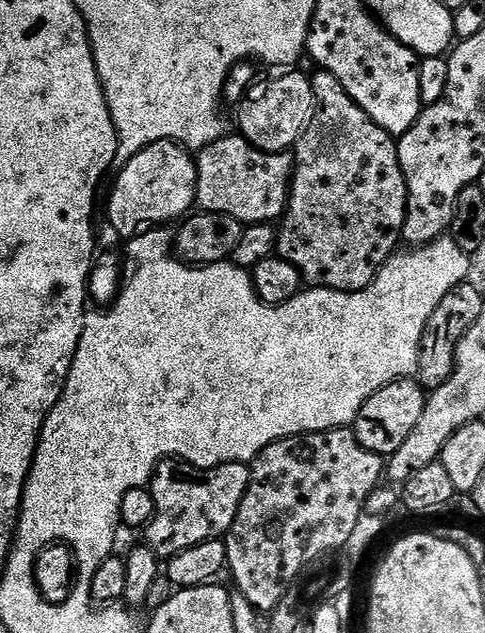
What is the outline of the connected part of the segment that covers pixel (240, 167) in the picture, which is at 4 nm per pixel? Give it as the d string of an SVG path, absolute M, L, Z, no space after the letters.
M223 135L222 139L212 142L197 153L198 193L197 207L203 213L215 212L231 216L243 226L255 224L274 224L286 214L290 202L290 179L294 177L294 157L289 151L266 153L250 145L242 135Z

